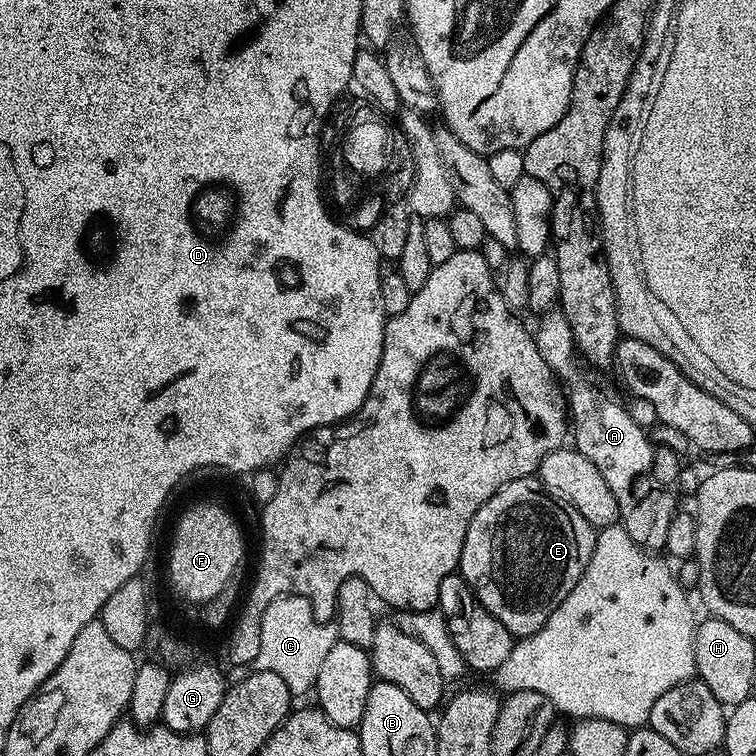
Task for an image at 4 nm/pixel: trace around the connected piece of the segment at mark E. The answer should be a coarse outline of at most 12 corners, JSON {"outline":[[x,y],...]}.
{"outline":[[512,480],[474,514],[459,575],[513,637],[574,590],[596,532]]}

